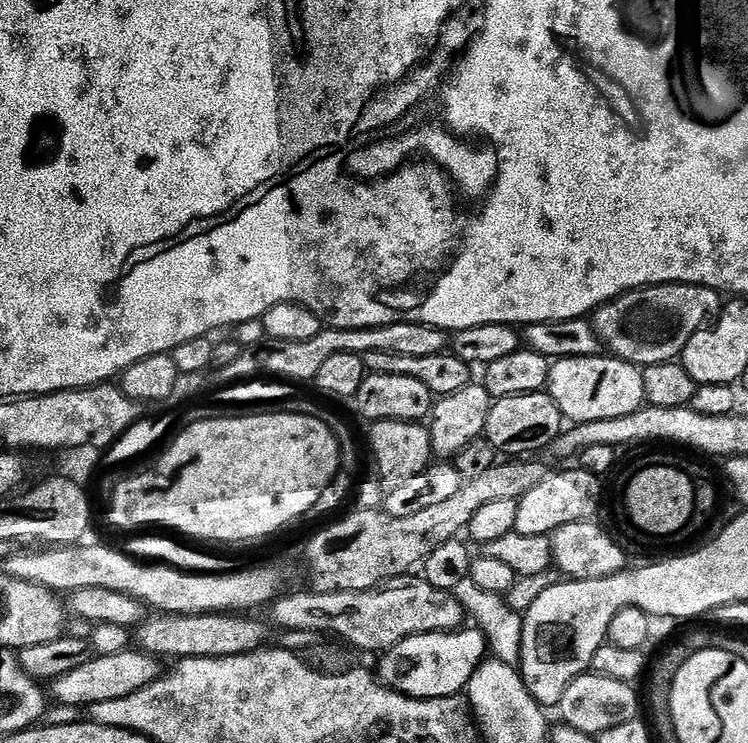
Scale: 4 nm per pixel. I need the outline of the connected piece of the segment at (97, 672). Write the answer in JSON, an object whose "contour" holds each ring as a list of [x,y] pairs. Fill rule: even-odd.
{"contour":[[[125,650],[109,656],[96,654],[85,659],[84,664],[72,670],[70,674],[62,674],[62,678],[51,681],[50,696],[56,704],[68,704],[79,709],[98,702],[110,702],[114,698],[126,698],[126,694],[134,694],[142,690],[142,686],[153,684],[162,675],[160,664],[161,661],[157,657],[139,650]]]}

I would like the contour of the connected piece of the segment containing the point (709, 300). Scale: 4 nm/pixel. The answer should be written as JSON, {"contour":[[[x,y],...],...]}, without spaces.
{"contour":[[[654,284],[651,288],[636,288],[633,292],[622,293],[618,299],[597,308],[590,321],[601,345],[616,359],[628,364],[647,366],[675,361],[683,353],[686,342],[690,342],[692,335],[713,318],[719,317],[721,311],[722,296],[714,288],[703,288],[697,284]]]}

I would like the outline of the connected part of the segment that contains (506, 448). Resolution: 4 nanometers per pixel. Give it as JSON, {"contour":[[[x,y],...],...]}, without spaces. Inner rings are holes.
{"contour":[[[541,390],[495,401],[486,418],[483,439],[489,440],[498,451],[505,452],[508,455],[505,457],[528,458],[533,455],[531,452],[551,449],[565,428],[566,421],[554,398],[547,391]]]}

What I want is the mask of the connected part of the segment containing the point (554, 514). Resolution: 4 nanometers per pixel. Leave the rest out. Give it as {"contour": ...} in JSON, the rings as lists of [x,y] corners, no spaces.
{"contour":[[[586,467],[568,468],[565,472],[546,474],[534,490],[521,496],[516,508],[516,524],[514,530],[518,534],[534,534],[551,537],[562,526],[570,526],[574,522],[592,520],[600,508],[601,477],[588,471]]]}

